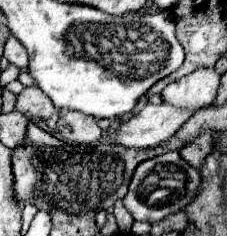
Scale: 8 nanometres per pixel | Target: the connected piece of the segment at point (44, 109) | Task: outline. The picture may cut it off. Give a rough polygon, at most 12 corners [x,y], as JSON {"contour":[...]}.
{"contour":[[30,86],[16,96],[16,110],[48,118],[54,104]]}

